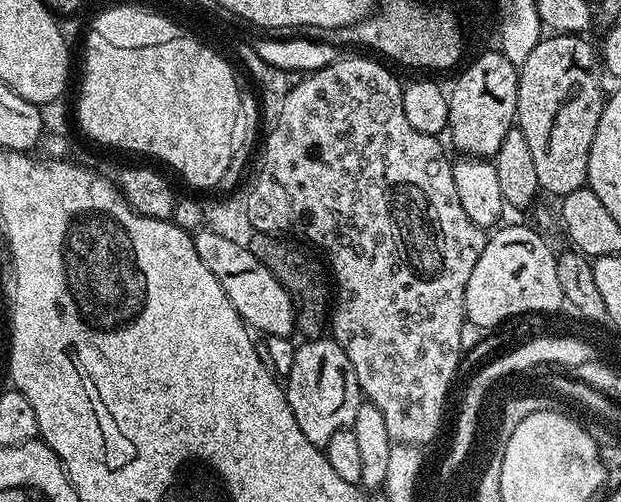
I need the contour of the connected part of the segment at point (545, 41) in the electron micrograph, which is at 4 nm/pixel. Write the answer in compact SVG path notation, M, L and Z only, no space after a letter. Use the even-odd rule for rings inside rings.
M578 33L543 36L529 53L529 58L525 60L523 66L518 67L517 129L525 132L525 140L529 143L529 152L533 156L533 168L537 172L540 191L547 193L548 190L556 196L577 192L587 186L589 148L593 144L593 136L597 132L597 120L601 120L605 101L601 58L596 47L594 50L585 39L587 38Z

